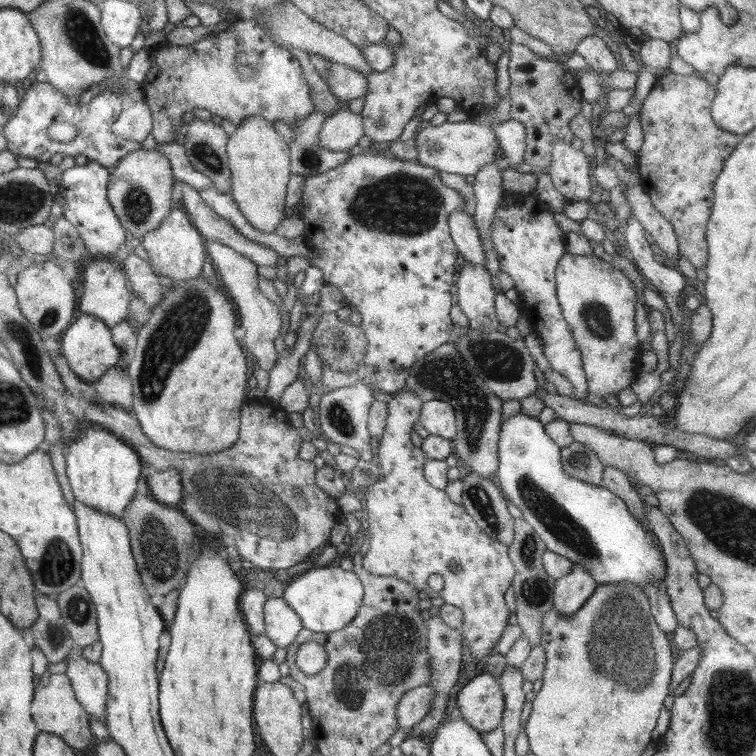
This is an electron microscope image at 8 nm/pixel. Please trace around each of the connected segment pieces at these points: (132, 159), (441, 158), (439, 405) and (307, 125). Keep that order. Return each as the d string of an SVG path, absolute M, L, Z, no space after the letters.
M150 142L129 152L112 168L107 184L107 199L120 224L141 241L147 232L156 230L172 210L172 189L175 178L168 157Z
M470 119L462 122L443 122L441 125L423 123L415 135L418 159L422 165L438 172L474 176L488 163L494 163L500 154L499 142L492 126L487 121Z
M442 400L422 403L419 423L432 436L440 436L440 438L450 441L456 437L454 408Z
M314 110L293 128L296 136L289 144L293 174L311 177L338 168L348 160L347 152L331 151L320 144L319 132L326 117L324 112Z

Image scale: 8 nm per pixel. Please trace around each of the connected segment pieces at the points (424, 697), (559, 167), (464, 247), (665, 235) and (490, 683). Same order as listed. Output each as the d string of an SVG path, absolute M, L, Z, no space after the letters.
M422 685L407 690L397 706L397 731L388 740L391 747L400 746L417 725L428 714L433 705L435 692L430 685Z
M558 139L553 144L552 164L550 164L550 178L558 192L563 194L568 201L588 200L592 192L592 180L590 174L593 172L594 162L580 149L574 149L571 143Z
M456 209L448 215L447 223L460 257L485 267L484 249L473 218L466 211Z
M640 185L626 187L623 190L631 211L647 234L652 236L652 241L673 257L679 259L679 244L673 226L664 218L652 204L651 198L643 191Z
M482 672L457 693L457 712L478 732L490 732L501 724L505 698L498 678Z

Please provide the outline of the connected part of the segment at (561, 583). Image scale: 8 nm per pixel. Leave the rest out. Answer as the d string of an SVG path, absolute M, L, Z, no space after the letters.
M574 563L569 574L555 579L553 608L561 617L574 614L592 596L597 582L583 565Z

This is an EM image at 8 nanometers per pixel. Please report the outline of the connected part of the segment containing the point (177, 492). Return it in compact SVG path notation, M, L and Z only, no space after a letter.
M169 467L166 470L147 472L149 491L152 497L162 505L175 507L183 498L180 473L176 468Z

